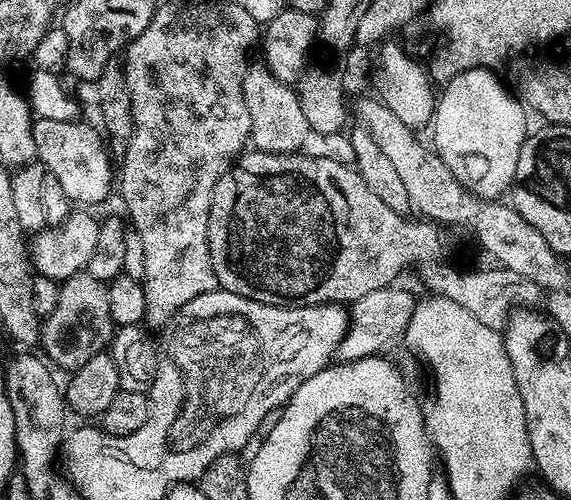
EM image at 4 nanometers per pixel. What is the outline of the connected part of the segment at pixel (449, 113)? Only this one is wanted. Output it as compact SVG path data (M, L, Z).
M473 67L471 70L456 72L453 75L437 99L431 124L432 148L469 194L478 195L481 199L496 200L502 196L499 194L510 188L521 167L522 145L529 131L525 117L526 108L519 99L517 101L509 93L496 76L497 73L490 68Z

